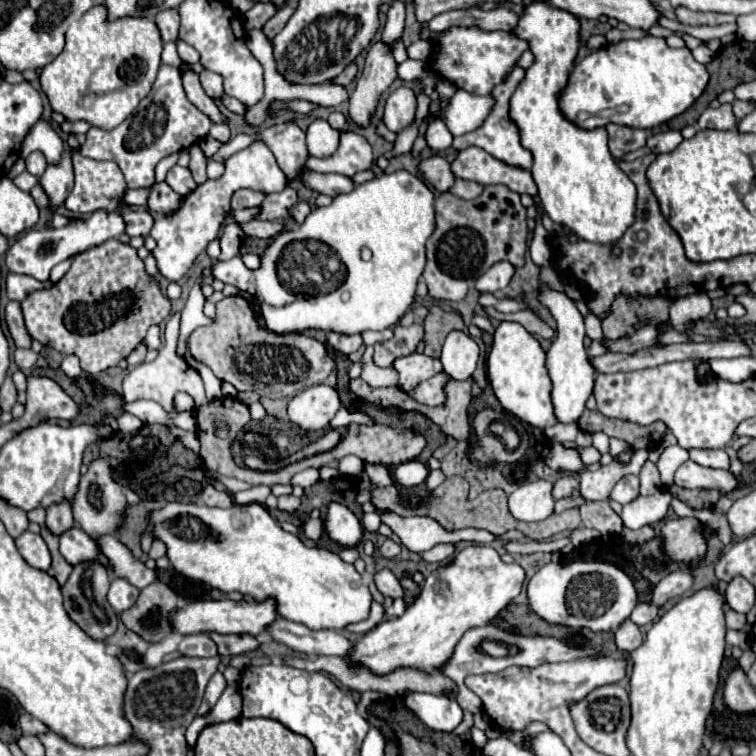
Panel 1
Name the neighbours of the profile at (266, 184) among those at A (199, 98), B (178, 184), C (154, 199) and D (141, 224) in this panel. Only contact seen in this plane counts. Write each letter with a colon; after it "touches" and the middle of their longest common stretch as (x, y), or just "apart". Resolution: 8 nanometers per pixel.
A: apart
B: touches (190, 192)
C: touches (174, 211)
D: touches (152, 225)

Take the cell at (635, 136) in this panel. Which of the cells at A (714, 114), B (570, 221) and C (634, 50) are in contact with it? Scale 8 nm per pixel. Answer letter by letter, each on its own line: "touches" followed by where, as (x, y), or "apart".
A: apart
B: touches (607, 145)
C: touches (626, 125)

